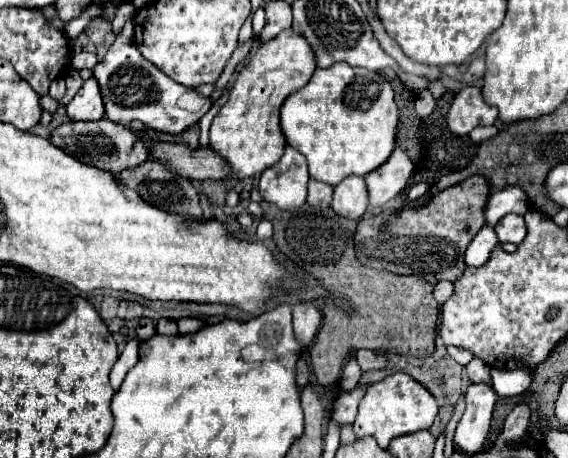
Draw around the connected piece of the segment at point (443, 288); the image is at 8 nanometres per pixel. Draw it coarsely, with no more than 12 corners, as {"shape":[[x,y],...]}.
{"shape":[[440,281],[434,287],[438,305],[446,303],[452,295],[452,283]]}

